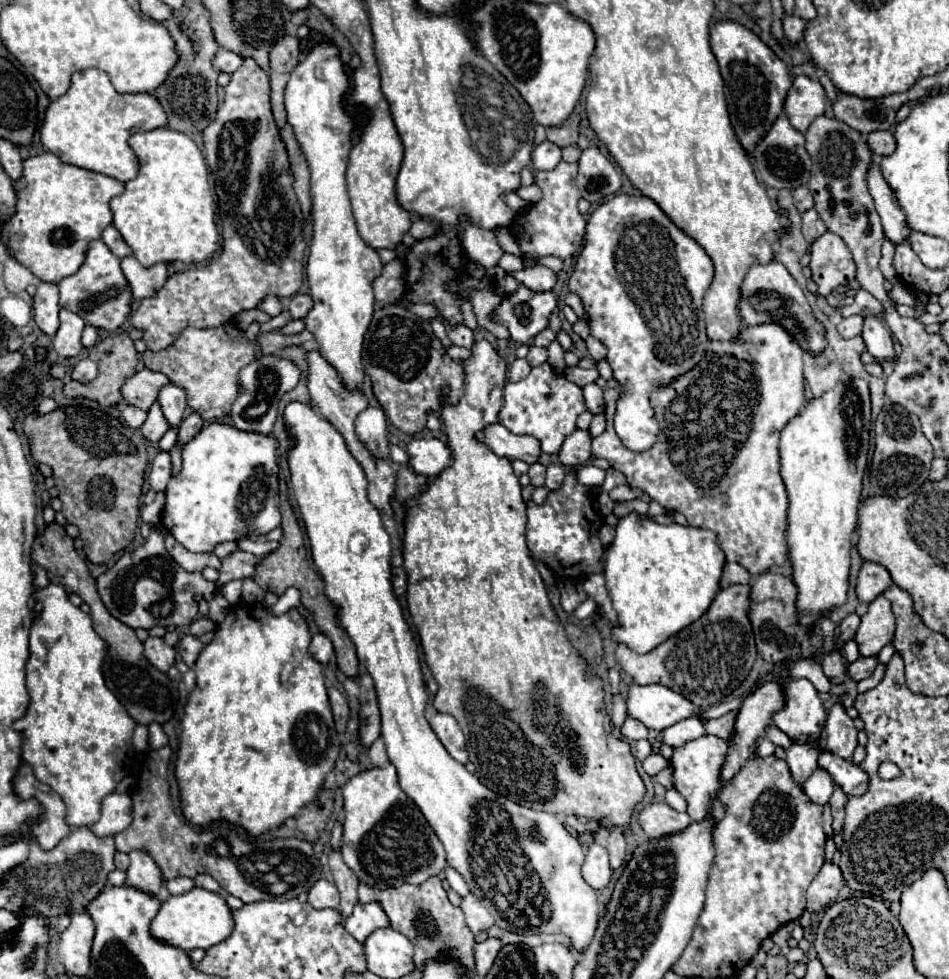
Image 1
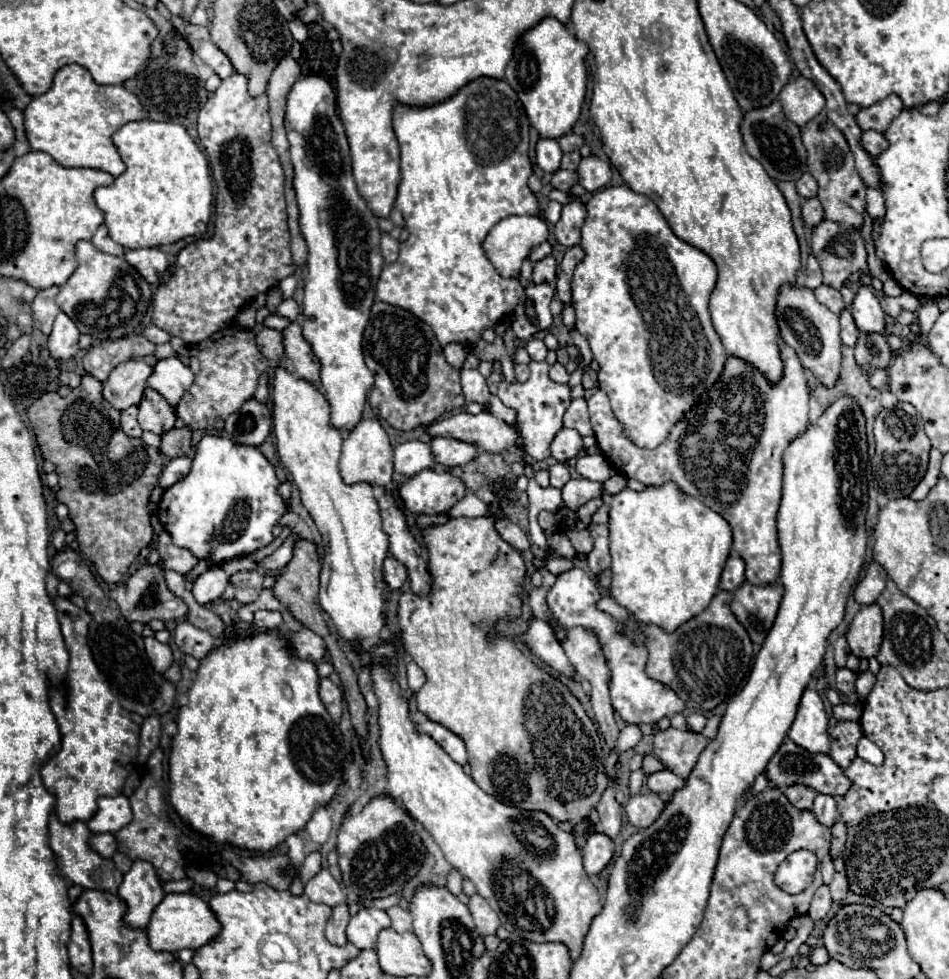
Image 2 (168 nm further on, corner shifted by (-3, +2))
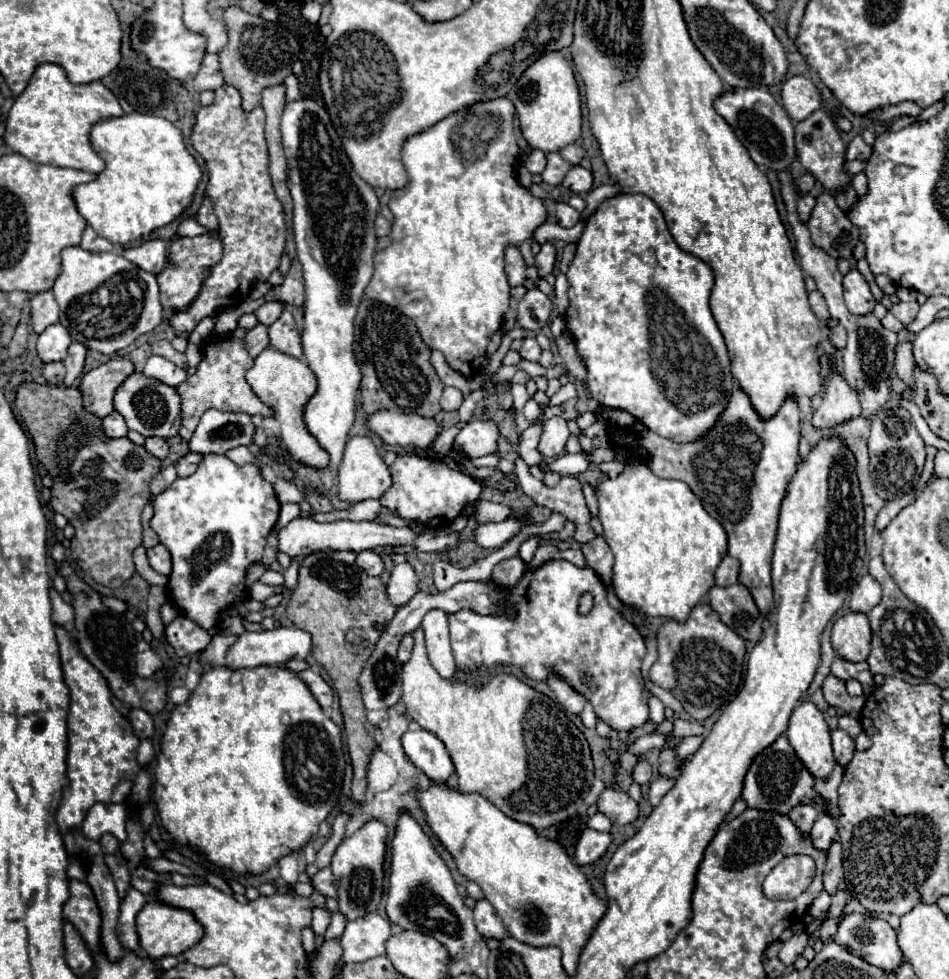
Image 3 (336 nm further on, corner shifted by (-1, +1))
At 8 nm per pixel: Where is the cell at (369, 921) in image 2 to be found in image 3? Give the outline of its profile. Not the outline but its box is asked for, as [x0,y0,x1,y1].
[340,913,390,963]

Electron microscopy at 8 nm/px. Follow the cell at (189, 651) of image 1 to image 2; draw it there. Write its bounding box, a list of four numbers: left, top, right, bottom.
[174,622,215,660]

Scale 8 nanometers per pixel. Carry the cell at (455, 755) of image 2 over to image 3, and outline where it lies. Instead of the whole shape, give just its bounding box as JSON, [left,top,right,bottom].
[402,729,454,785]

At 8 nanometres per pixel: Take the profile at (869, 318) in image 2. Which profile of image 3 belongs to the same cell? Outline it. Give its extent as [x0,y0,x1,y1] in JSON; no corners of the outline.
[842,269,876,315]

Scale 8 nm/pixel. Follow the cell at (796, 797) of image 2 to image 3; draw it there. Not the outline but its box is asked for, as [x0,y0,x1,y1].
[788,805,818,835]

